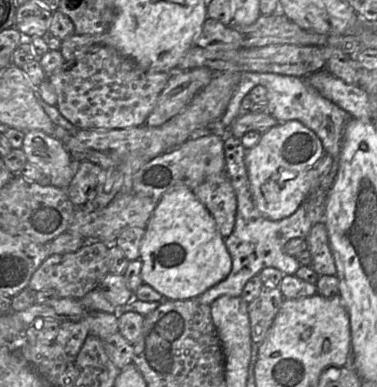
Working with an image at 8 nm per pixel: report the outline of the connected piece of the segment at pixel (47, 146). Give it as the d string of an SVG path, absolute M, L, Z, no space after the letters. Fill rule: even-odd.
M30 130L25 132L21 148L27 162L40 168L54 186L67 192L76 173L71 167L72 157L59 139L40 130Z

